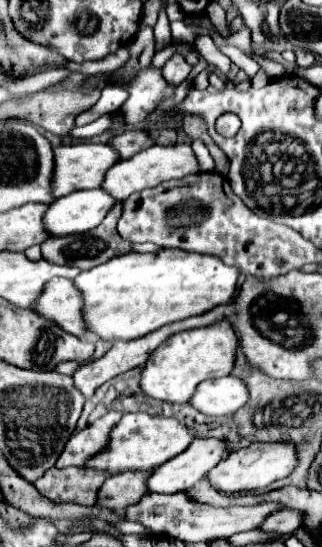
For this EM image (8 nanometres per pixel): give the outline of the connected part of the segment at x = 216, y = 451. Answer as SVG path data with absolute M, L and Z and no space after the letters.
M196 438L188 450L152 472L148 478L148 492L174 494L190 490L196 482L206 478L208 470L214 468L226 452L226 444L216 438Z

